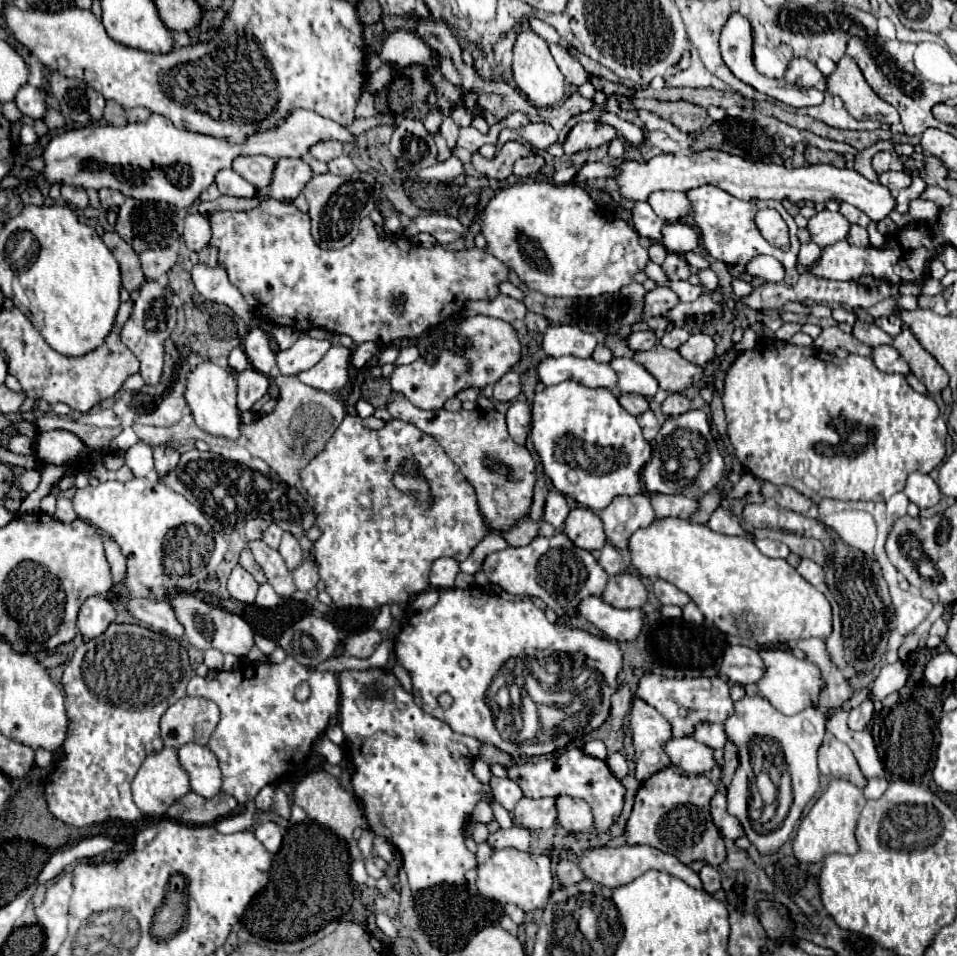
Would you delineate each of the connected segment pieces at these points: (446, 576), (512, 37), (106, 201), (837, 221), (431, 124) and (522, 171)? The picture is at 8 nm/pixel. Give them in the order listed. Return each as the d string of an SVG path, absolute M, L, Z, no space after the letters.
M442 557L438 561L434 561L432 565L432 573L430 573L430 583L432 587L444 589L444 587L454 587L454 579L458 575L458 561Z
M513 30L509 31L498 43L493 46L495 60L498 64L501 63L503 51L507 51L514 47L517 33Z
M100 189L100 205L104 209L110 209L110 207L116 207L118 203L124 201L124 195L118 193L118 191L112 191L112 189Z
M824 209L810 219L808 231L812 235L812 241L824 249L824 247L830 247L836 241L844 241L848 237L850 221L842 213L832 213L832 211Z
M434 105L430 111L428 111L428 117L426 117L426 121L424 121L424 125L426 125L426 129L430 131L430 135L434 135L438 129L440 129L440 123L442 123L442 111L440 111L440 107L438 105Z
M532 155L532 157L522 157L514 163L514 175L520 179L534 177L542 167L546 165L546 159L542 155Z

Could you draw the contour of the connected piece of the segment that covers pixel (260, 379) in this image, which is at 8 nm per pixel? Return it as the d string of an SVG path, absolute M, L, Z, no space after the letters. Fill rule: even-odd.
M246 369L238 375L238 409L250 411L252 405L268 391L268 377L256 369Z

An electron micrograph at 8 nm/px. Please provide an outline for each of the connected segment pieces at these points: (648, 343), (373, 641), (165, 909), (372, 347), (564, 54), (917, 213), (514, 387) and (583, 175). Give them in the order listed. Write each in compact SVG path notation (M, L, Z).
M650 329L630 333L630 335L628 335L628 345L630 345L632 349L638 349L638 351L652 349L652 347L656 345L656 335L654 335L654 331L650 331Z
M366 629L366 631L362 631L362 633L352 635L352 637L346 641L344 647L346 647L346 651L348 651L350 655L360 657L360 659L368 659L368 657L376 651L378 643L382 643L382 633L376 631L376 629Z
M174 875L170 879L166 903L158 909L152 925L154 937L166 939L178 933L184 927L184 915L186 915L186 879L182 875Z
M368 341L368 343L360 343L360 345L356 345L356 347L352 349L350 365L352 365L354 369L360 369L360 367L364 367L376 353L378 353L376 343L372 343L372 341Z
M552 43L550 45L550 51L552 51L552 57L558 63L558 67L560 67L560 71L566 77L568 83L580 87L580 85L584 85L590 79L590 75L586 73L586 69L568 53L566 47L560 47L560 45Z
M914 199L909 203L908 214L918 223L924 223L924 221L932 223L940 215L940 207L932 201L926 201L926 199Z
M508 371L498 383L494 383L496 401L514 401L520 395L520 377L514 371Z
M593 162L585 164L575 175L574 182L586 182L601 177L613 177L618 173L614 164L606 162Z

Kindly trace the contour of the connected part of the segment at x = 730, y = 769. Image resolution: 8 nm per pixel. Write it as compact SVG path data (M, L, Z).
M730 741L724 745L724 761L722 761L722 785L728 787L732 781L732 775L738 767L738 755L734 745L730 745Z

